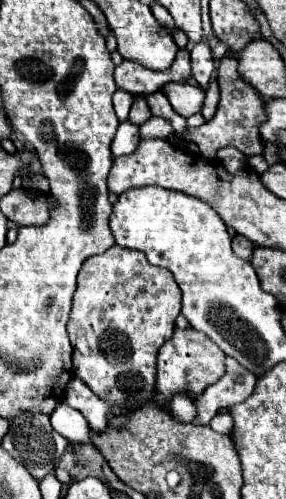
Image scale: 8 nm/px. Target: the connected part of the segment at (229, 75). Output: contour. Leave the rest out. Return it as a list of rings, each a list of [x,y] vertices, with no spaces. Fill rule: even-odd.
[[[227,53],[225,57],[219,59],[217,83],[219,83],[219,91],[221,91],[221,101],[219,101],[215,117],[211,121],[203,123],[201,127],[185,129],[185,133],[181,133],[179,137],[187,143],[195,143],[201,149],[203,157],[207,157],[207,159],[215,159],[215,153],[227,145],[239,149],[247,157],[261,155],[263,145],[261,145],[261,137],[259,137],[257,129],[259,129],[261,121],[265,121],[265,103],[259,97],[259,93],[239,77],[237,57],[233,53]]]

